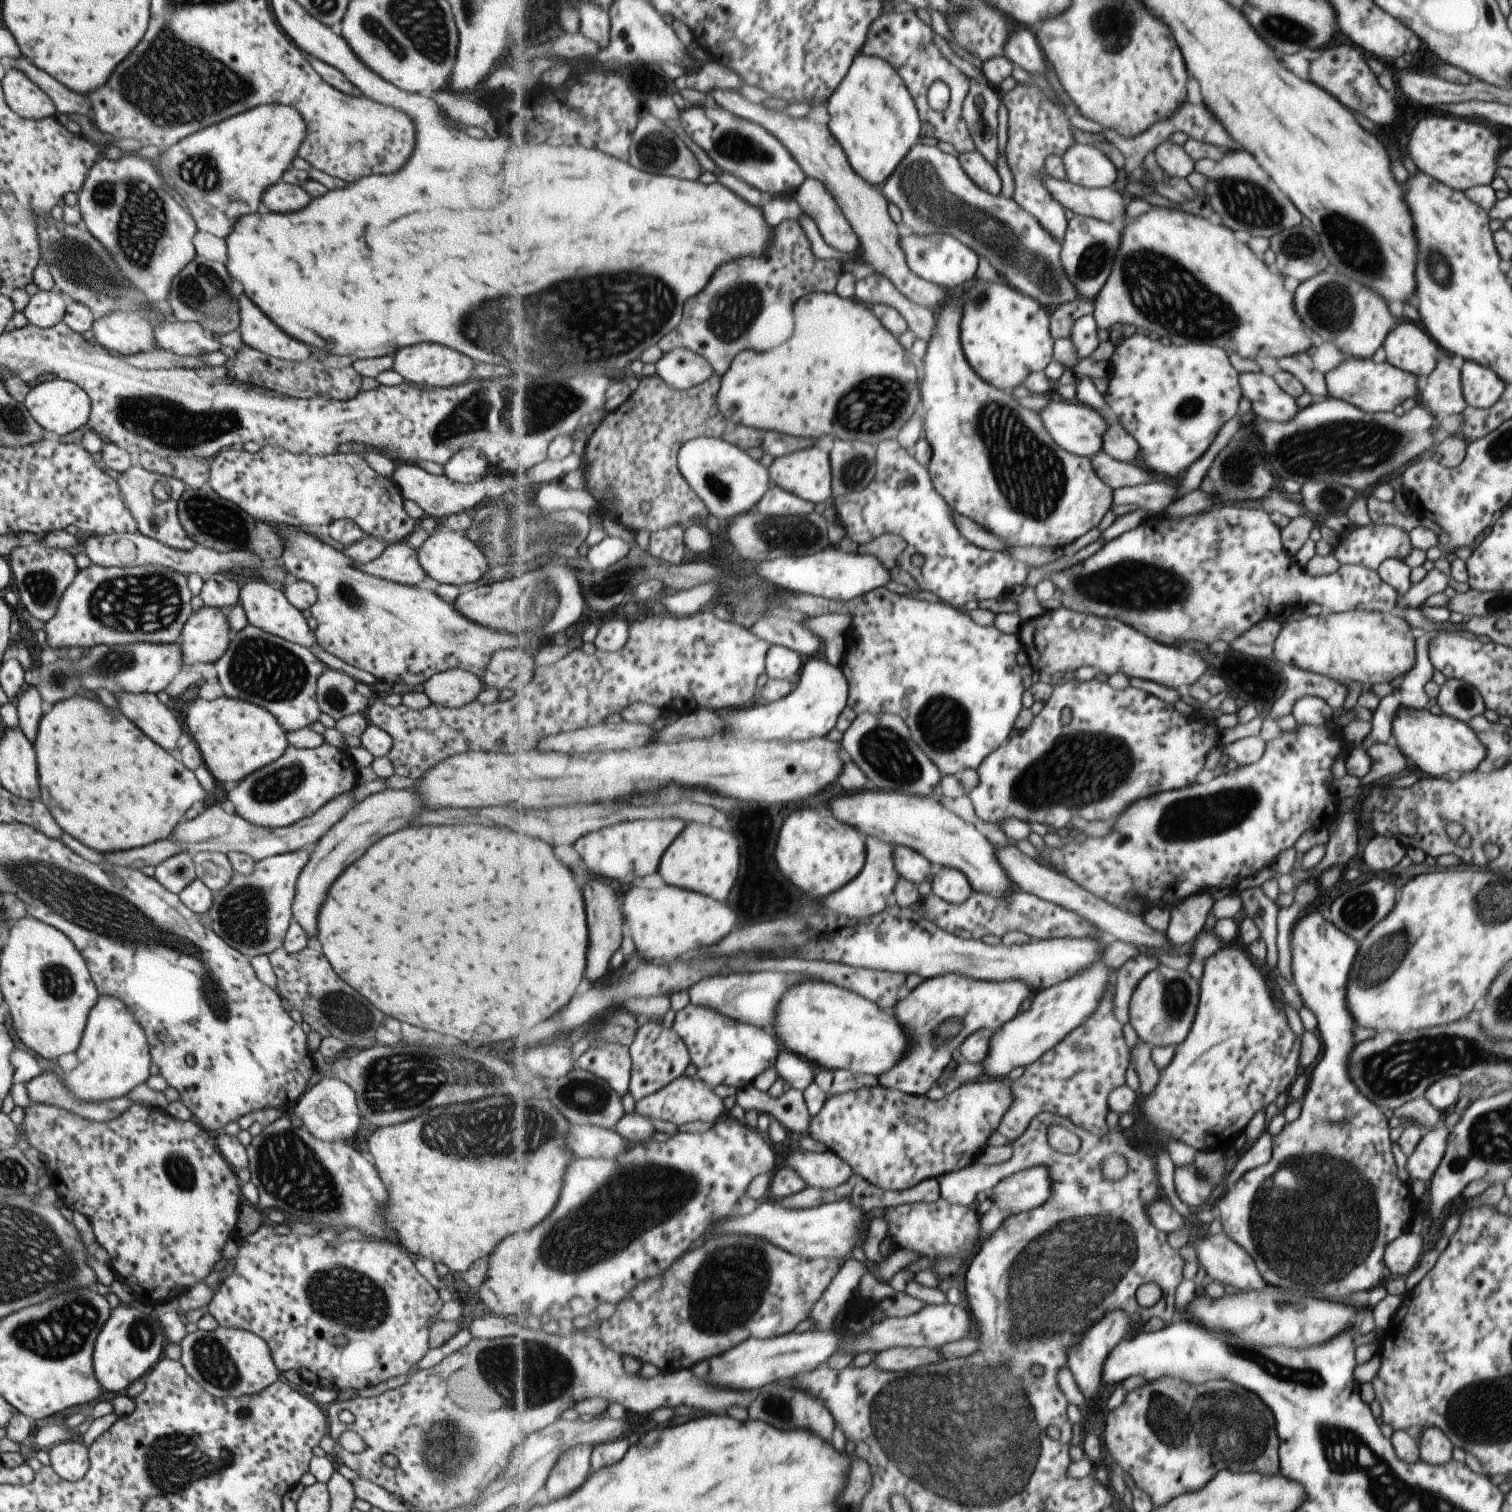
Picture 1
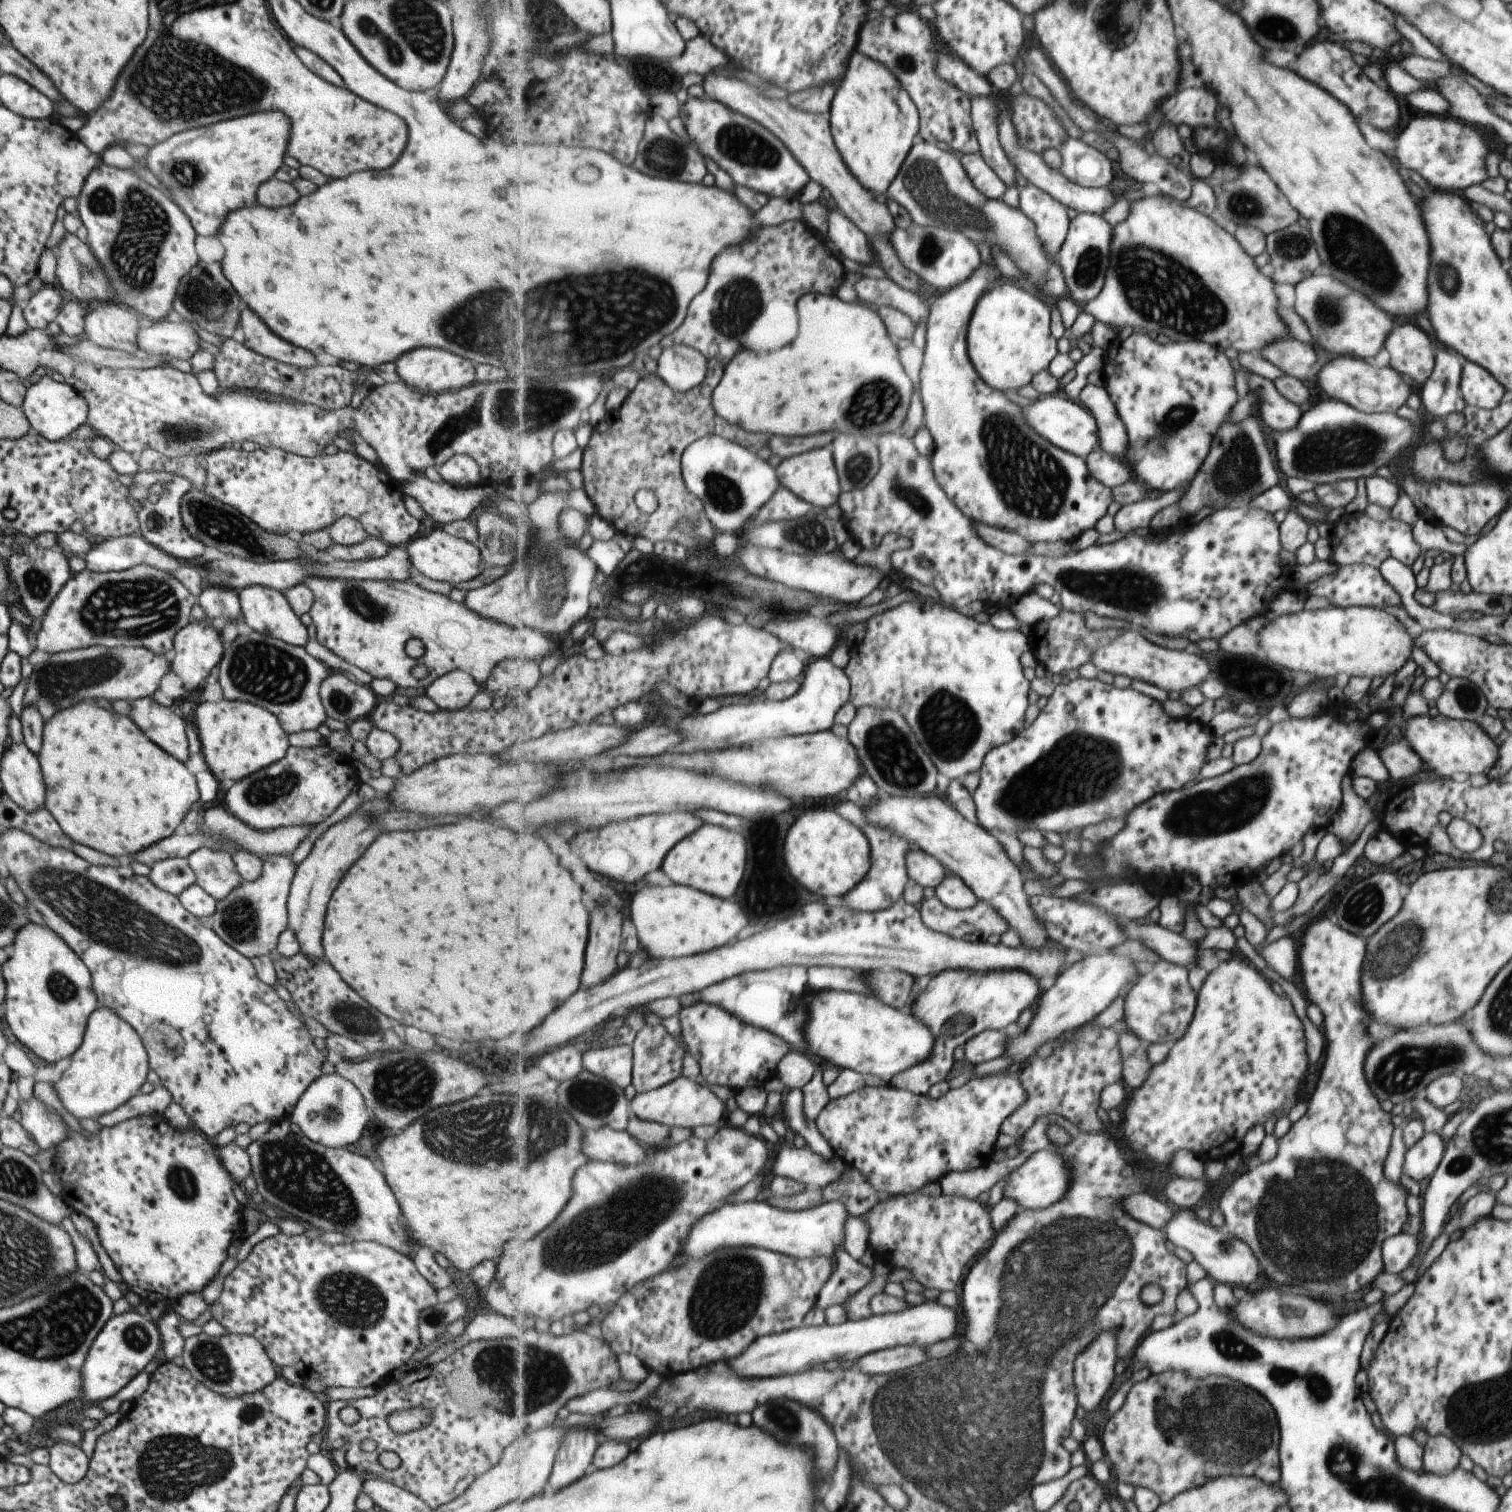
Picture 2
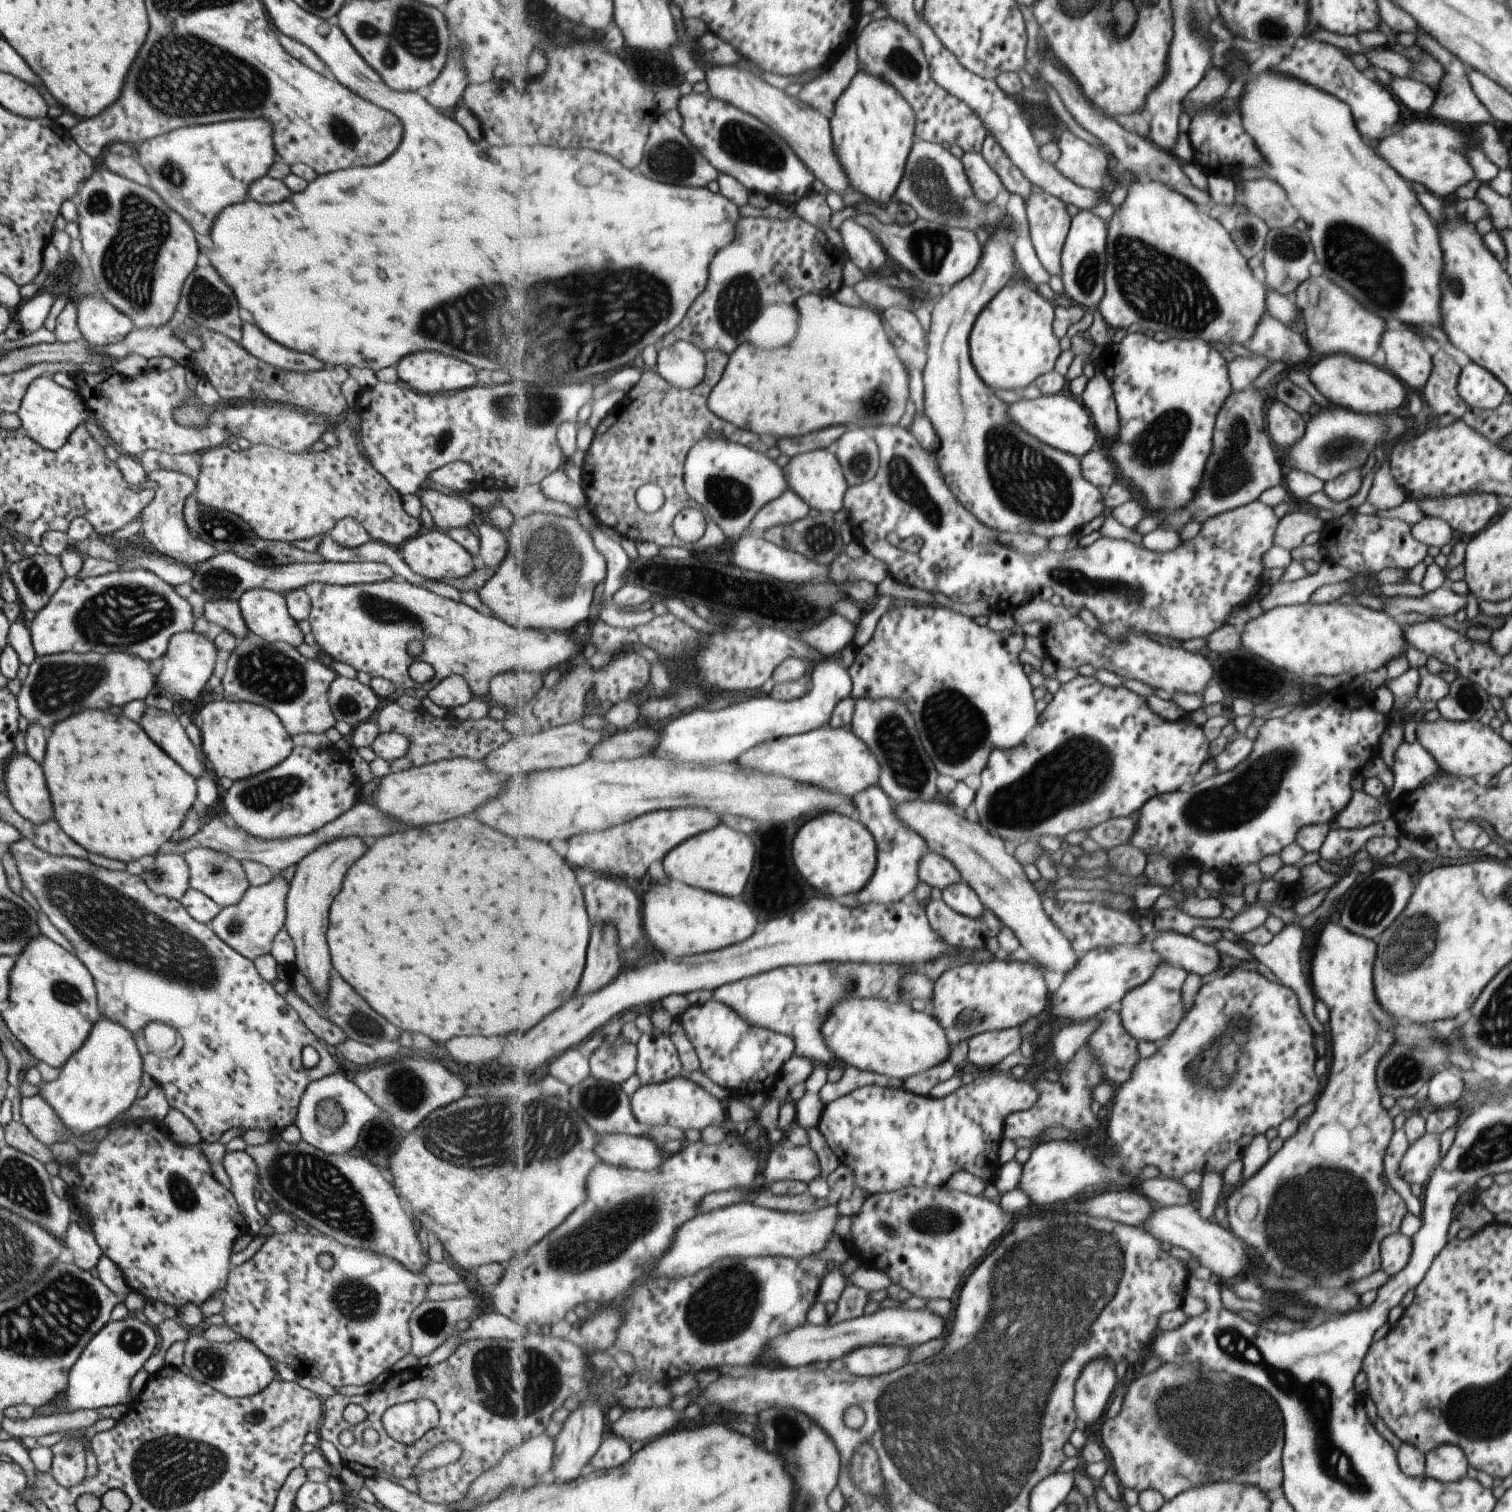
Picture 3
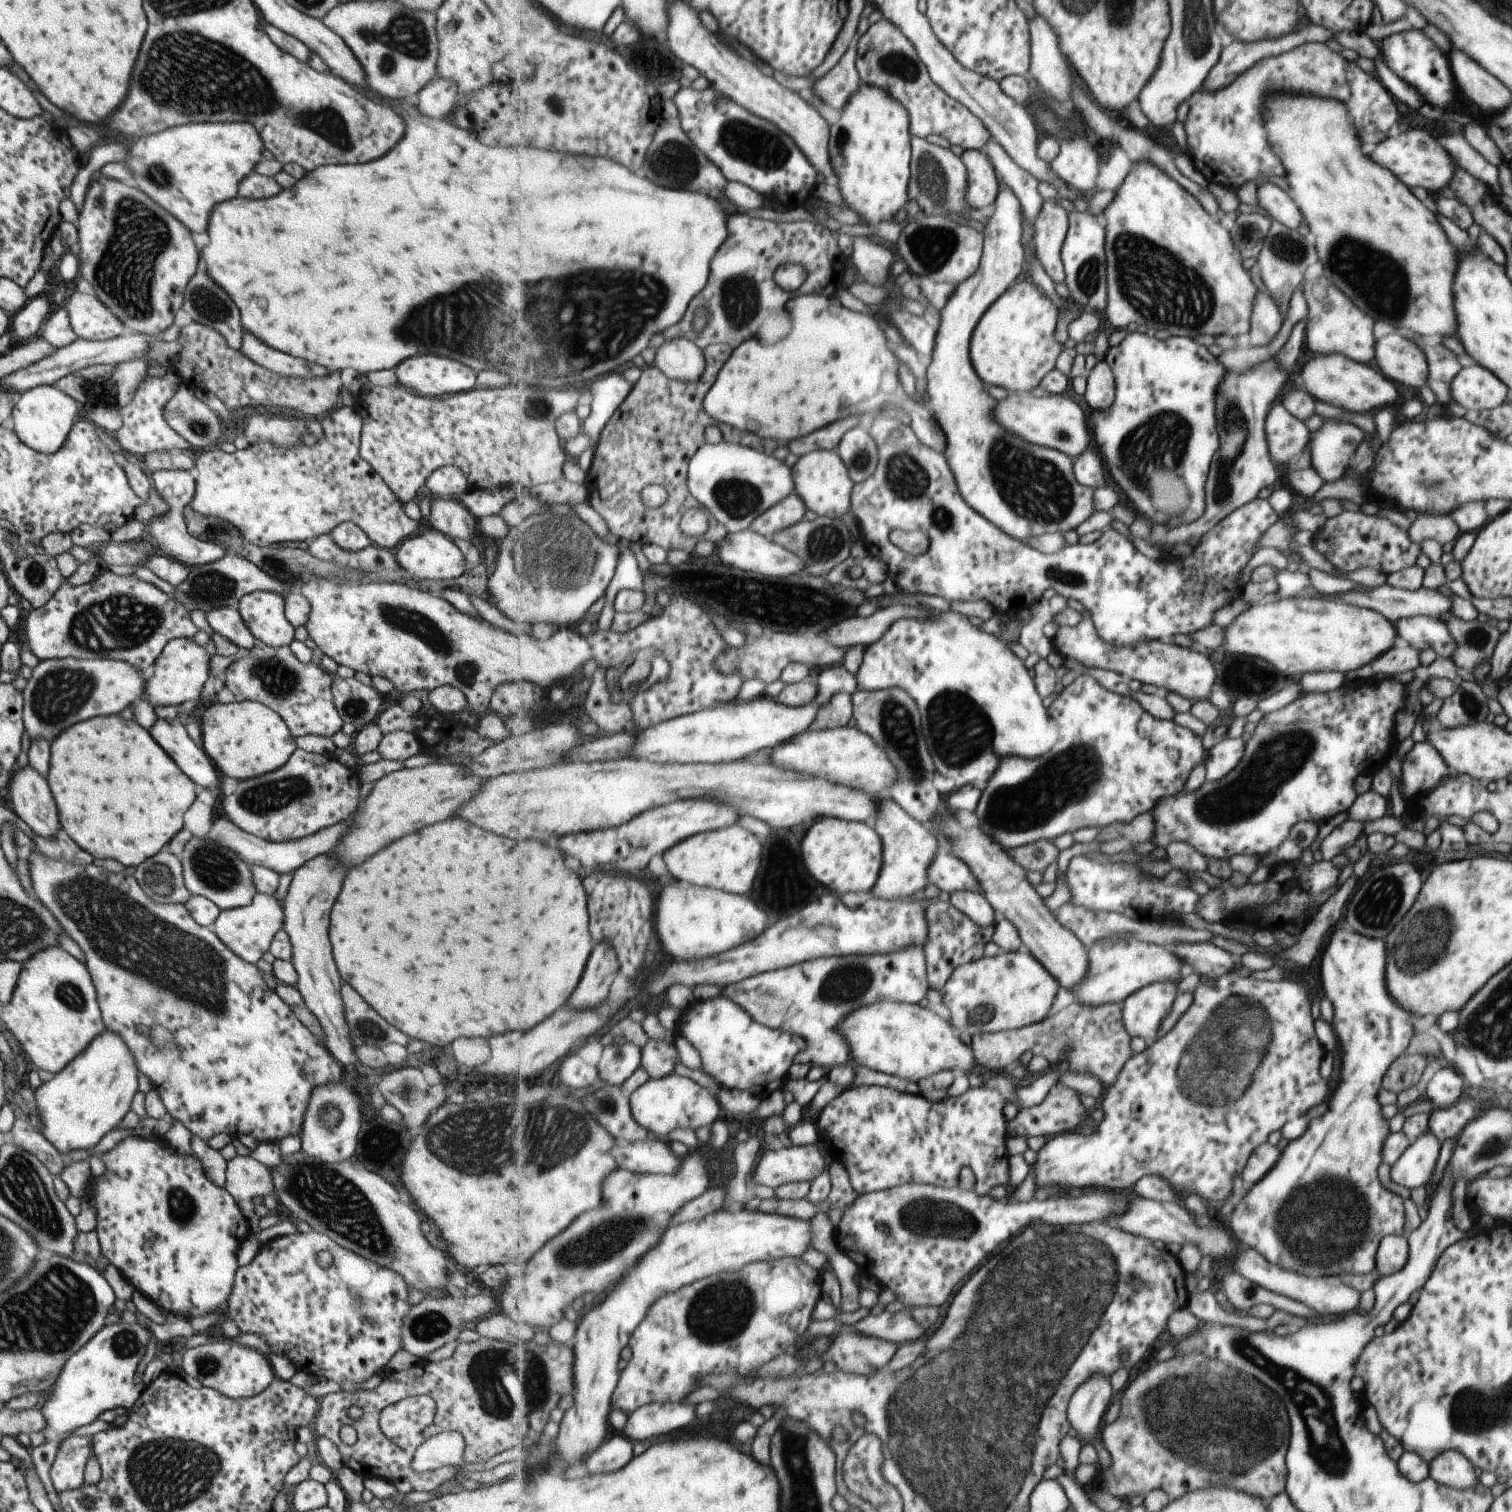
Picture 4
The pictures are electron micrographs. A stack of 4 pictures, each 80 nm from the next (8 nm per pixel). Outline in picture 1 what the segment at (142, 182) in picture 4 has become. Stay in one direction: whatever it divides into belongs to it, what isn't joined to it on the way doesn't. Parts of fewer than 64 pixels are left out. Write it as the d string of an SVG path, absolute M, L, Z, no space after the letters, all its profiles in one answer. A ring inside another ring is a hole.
M255 106L195 132L159 156L163 182L179 192L179 202L192 216L197 231L224 239L235 221L261 210L261 198L291 168L299 145L307 136L306 122L293 106Z

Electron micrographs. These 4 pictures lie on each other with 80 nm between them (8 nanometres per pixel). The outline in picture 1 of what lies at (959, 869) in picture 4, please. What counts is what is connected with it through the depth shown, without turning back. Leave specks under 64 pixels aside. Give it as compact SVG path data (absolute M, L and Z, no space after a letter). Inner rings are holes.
M903 845L894 846L894 861L900 876L917 884L932 882L937 868L925 856Z

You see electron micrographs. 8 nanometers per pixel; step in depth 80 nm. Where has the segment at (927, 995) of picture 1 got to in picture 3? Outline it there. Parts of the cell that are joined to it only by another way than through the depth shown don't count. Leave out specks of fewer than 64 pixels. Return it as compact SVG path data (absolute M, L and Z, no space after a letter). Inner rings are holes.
M997 958L955 964L933 983L932 1015L948 1034L950 1052L955 1052L961 1040L968 1041L985 1031L1019 1027L1025 1021L1035 1023L1036 1016L1050 1006L1043 969L1032 959L1024 962ZM950 1054L948 1059L945 1059L941 1064L930 1069L925 1069L922 1073L915 1073L915 1076L903 1078L903 1080L905 1080L905 1090L911 1090L911 1092L915 1092L915 1094L930 1096L929 1092L931 1092L937 1084L953 1078L955 1072L957 1072L957 1068L955 1068L955 1064L953 1064L953 1054Z

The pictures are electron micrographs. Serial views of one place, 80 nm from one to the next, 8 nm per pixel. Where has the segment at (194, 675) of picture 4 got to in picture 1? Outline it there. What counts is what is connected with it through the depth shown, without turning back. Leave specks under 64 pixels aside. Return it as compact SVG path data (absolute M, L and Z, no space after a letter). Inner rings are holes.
M205 605L190 613L180 634L183 667L214 663L231 639L228 620L221 609Z

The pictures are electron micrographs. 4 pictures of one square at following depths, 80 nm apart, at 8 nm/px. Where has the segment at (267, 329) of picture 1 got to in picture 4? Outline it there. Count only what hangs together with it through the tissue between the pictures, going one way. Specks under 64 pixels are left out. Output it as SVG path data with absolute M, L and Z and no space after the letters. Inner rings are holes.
M242 331L242 343L239 349L250 361L285 377L322 377L329 373L318 364L267 346L247 331Z

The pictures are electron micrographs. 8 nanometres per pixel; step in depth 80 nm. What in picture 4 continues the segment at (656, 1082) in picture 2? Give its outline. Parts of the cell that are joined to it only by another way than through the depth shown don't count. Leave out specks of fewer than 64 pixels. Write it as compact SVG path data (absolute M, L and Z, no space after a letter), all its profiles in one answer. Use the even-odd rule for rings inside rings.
M650 1038L640 1048L640 1069L646 1070L651 1079L662 1079L672 1075L675 1066L679 1064L680 1054L673 1042Z

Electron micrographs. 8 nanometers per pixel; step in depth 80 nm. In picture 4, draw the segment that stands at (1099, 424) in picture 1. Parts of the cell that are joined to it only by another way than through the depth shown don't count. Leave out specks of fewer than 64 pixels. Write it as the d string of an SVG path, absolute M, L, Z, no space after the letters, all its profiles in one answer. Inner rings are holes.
M1009 393L1007 398L999 400L996 419L1012 433L1026 441L1060 450L1076 460L1093 442L1093 430L1089 430L1085 410L1065 394L1033 396L1033 394Z

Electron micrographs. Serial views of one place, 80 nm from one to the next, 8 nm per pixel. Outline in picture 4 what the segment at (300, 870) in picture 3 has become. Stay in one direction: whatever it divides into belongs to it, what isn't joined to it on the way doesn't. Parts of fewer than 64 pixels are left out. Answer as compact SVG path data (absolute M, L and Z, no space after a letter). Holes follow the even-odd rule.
M321 853L306 860L292 872L292 879L282 899L284 914L282 929L287 933L291 947L291 964L296 972L294 985L304 1000L306 1008L317 1018L325 1034L325 1048L341 1065L357 1064L353 1048L349 1044L350 1030L344 1018L342 1002L338 990L342 984L337 972L328 939L329 908L339 894L341 880L345 876L343 866L335 866L331 853Z

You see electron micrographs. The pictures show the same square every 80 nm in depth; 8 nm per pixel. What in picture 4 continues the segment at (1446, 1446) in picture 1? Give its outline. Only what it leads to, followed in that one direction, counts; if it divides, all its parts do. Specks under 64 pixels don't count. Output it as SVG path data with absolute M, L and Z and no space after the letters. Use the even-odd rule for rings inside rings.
M1446 1450L1443 1454L1435 1457L1434 1460L1428 1462L1428 1476L1434 1479L1435 1482L1442 1483L1445 1486L1463 1490L1469 1488L1473 1483L1478 1482L1478 1478L1473 1473L1472 1464L1456 1450Z

